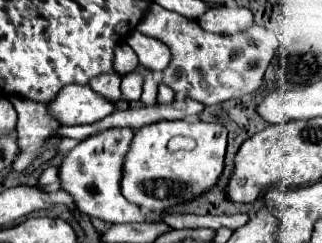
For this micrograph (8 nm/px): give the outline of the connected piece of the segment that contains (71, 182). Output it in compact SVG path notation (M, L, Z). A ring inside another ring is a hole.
M111 128L111 130L85 138L61 160L61 170L59 170L61 188L67 194L71 194L77 210L85 212L91 218L99 218L111 224L147 222L147 216L141 214L139 206L133 206L131 202L127 202L119 188L121 158L125 156L125 150L129 148L131 138L133 138L133 130Z

